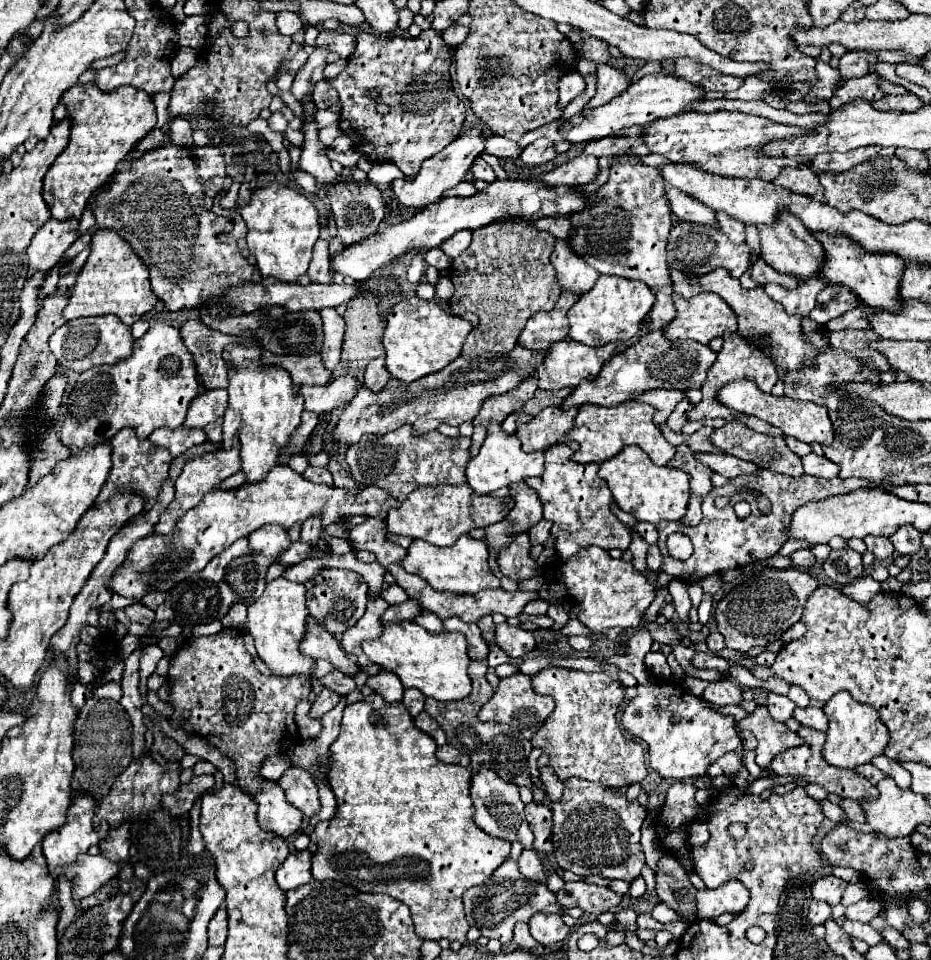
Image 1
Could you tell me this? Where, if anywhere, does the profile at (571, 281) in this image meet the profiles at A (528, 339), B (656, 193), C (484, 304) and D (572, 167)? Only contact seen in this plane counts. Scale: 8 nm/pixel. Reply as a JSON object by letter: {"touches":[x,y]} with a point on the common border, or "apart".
{"A":{"touches":[572,291]},"B":{"touches":[583,258]},"C":{"touches":[553,266]},"D":"apart"}

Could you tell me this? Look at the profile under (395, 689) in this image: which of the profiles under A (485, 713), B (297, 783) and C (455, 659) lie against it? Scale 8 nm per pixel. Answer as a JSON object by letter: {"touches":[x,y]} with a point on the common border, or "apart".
{"A":"apart","B":"apart","C":{"touches":[395,675]}}

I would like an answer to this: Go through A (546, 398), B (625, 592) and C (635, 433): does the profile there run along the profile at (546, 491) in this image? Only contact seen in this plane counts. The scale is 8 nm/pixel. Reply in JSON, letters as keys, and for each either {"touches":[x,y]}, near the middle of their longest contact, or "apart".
{"A":"apart","B":{"touches":[584,547]},"C":{"touches":[582,463]}}

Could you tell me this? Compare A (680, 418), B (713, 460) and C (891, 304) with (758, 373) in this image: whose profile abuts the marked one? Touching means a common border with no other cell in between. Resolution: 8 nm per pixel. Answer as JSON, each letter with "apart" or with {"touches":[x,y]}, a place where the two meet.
{"A":{"touches":[689,412]},"B":"apart","C":"apart"}

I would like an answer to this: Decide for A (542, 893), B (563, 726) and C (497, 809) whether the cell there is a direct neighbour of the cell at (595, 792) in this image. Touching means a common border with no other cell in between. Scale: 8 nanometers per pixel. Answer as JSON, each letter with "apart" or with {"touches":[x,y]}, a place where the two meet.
{"A":"apart","B":{"touches":[594,782]},"C":"apart"}

